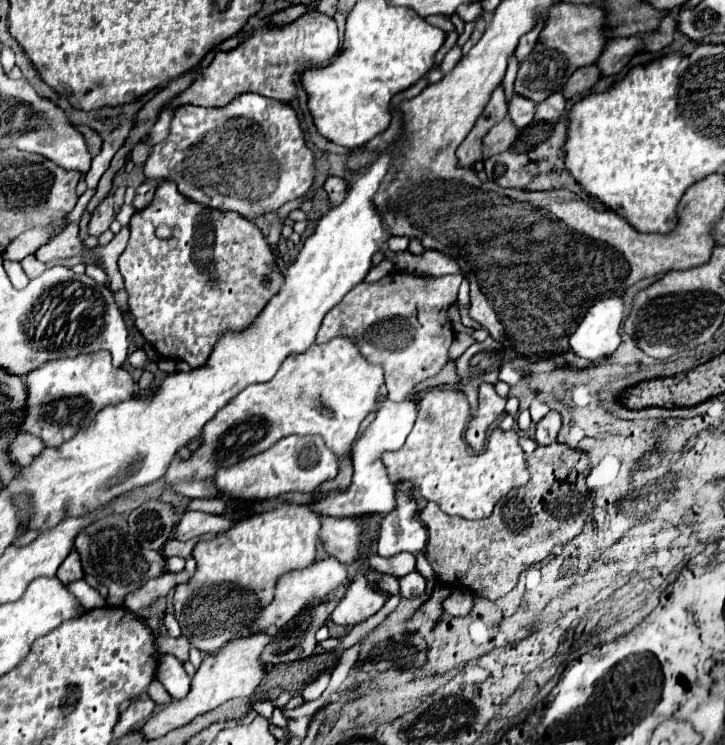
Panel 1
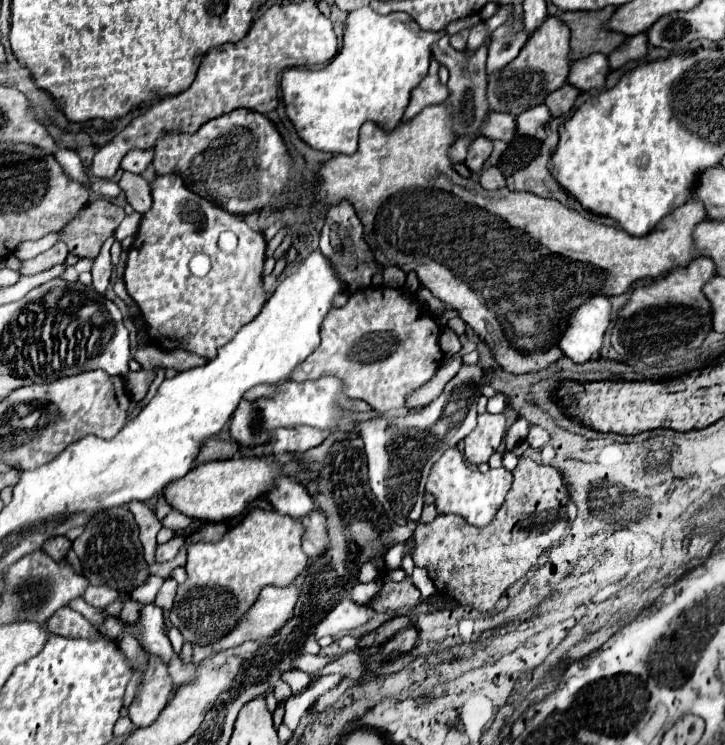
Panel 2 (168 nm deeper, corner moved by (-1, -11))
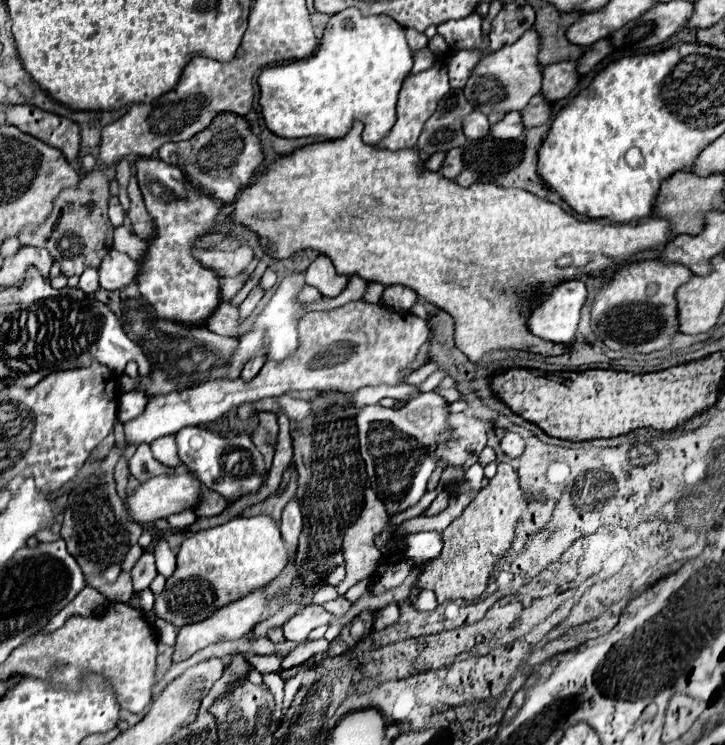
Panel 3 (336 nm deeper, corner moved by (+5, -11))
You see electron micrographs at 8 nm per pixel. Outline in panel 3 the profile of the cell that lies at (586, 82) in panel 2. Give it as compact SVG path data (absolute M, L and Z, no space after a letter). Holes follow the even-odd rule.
M557 62L543 68L543 86L541 94L547 102L557 102L569 96L569 92L577 86L577 70L575 62Z

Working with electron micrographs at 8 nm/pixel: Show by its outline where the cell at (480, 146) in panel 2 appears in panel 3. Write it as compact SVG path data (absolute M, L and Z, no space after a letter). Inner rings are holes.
M453 148L445 154L443 166L441 166L441 174L447 180L455 180L455 176L463 170L463 158L461 158L461 148Z

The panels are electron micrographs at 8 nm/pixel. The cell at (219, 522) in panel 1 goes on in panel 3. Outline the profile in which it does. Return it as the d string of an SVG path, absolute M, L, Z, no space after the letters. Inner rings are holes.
M147 550L147 552L143 552L143 556L137 560L137 564L135 564L133 570L131 570L133 588L135 588L135 590L145 590L155 576L157 576L155 556L153 556L153 552Z

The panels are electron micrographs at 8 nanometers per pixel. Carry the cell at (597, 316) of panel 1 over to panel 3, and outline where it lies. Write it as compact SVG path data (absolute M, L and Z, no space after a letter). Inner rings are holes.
M565 280L541 298L541 304L527 318L527 328L543 340L571 344L585 300L585 284L581 280Z

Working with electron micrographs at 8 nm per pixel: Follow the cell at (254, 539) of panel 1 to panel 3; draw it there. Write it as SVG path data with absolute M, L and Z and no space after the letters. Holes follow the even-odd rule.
M237 516L221 526L189 534L185 536L181 550L177 554L177 570L167 578L165 590L155 598L155 614L157 618L163 618L177 628L205 620L221 606L267 586L271 580L275 580L281 574L287 560L289 560L289 550L285 548L279 526L271 516L251 516L251 518Z

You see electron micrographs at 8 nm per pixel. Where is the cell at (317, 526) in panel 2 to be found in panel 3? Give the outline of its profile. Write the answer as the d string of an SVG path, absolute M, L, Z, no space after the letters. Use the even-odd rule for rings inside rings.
M293 498L283 508L283 516L281 516L281 536L283 536L289 550L297 548L301 528L303 528L303 514L301 514L301 508L299 508L297 500Z

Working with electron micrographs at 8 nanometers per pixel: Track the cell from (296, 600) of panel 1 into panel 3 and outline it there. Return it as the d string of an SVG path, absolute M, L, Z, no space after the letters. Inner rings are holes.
M257 590L257 592L251 592L249 596L245 596L241 600L235 600L233 604L227 604L225 608L219 608L213 616L209 616L209 620L201 620L197 624L185 624L185 628L177 630L177 640L173 644L173 662L187 660L197 650L201 650L209 644L215 644L221 640L237 640L237 638L245 636L259 622L259 616L263 614L267 604L269 604L269 600L265 598L265 592Z

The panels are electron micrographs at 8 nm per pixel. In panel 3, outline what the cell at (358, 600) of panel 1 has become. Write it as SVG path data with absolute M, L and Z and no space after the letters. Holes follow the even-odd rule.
M305 606L283 624L283 636L285 640L303 642L307 640L313 628L317 628L319 624L331 624L331 622L333 622L333 614L329 614L323 606Z

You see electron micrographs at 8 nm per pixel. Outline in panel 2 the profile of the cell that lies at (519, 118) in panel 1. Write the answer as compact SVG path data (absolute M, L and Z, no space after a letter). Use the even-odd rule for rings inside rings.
M491 112L491 116L485 122L483 136L491 138L491 140L511 142L515 138L515 118L513 116L507 116L507 114Z

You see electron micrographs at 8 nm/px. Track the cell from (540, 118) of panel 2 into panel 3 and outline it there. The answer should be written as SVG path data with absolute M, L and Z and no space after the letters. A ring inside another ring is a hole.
M507 112L497 124L491 126L491 134L501 140L515 140L525 132L519 112Z

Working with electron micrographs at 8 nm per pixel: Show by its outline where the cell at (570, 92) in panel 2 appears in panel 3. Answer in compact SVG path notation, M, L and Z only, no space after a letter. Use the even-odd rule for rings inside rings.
M541 94L533 96L529 100L529 104L521 110L521 120L525 124L525 128L535 128L545 124L549 118L549 104L545 102L545 98Z

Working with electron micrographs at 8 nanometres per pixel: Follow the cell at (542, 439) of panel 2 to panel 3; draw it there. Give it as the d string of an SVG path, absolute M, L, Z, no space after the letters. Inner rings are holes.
M505 432L505 436L501 438L501 444L499 446L501 446L501 452L505 456L509 456L509 458L517 458L525 450L523 438L519 434L515 434L515 432Z

